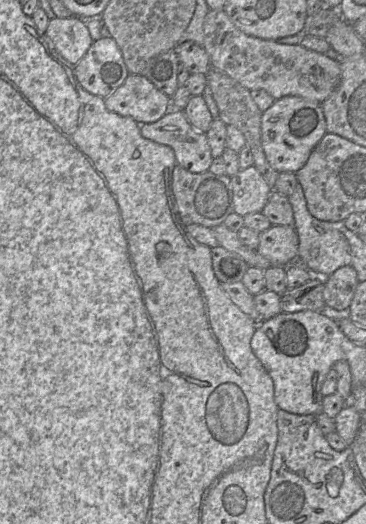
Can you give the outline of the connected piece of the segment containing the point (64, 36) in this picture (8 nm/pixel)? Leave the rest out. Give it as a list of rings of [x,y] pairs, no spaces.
[[[75,16],[50,19],[45,36],[55,50],[72,65],[76,65],[84,57],[93,43],[86,21]]]

